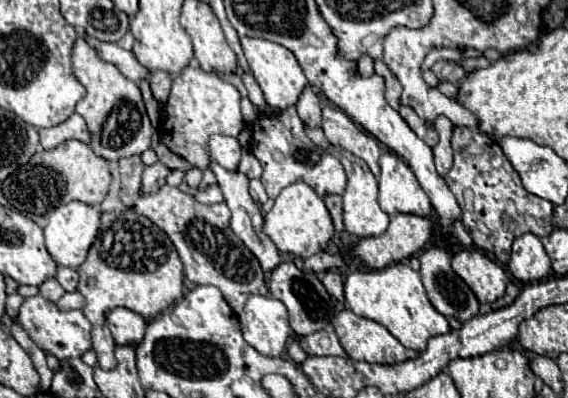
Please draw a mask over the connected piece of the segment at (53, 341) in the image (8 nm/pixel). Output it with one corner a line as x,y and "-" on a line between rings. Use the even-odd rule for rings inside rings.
31,296
27,298
21,308
17,322
23,324
23,328
29,332
29,336
45,350
55,354
59,360
71,358
71,356
81,356
85,350
91,348
91,324
83,316
81,310
67,310
61,312
53,302
47,302
43,296
-
65,346
65,348
61,348

